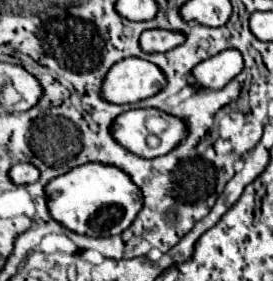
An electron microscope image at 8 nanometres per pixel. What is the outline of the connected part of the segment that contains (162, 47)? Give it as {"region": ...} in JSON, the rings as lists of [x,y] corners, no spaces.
{"region":[[[145,30],[139,38],[139,46],[143,52],[167,52],[175,46],[179,46],[185,40],[179,32],[169,30]]]}

